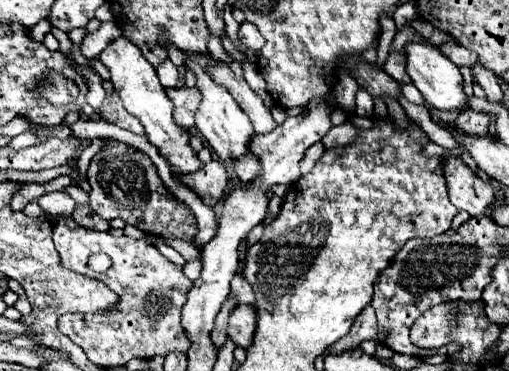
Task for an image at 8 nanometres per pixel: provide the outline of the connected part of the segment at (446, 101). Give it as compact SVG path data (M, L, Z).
M409 44L407 46L407 74L411 76L413 84L423 94L425 102L439 110L457 110L463 112L469 108L469 98L463 92L463 78L459 68L447 60L441 50L425 46L425 44Z

